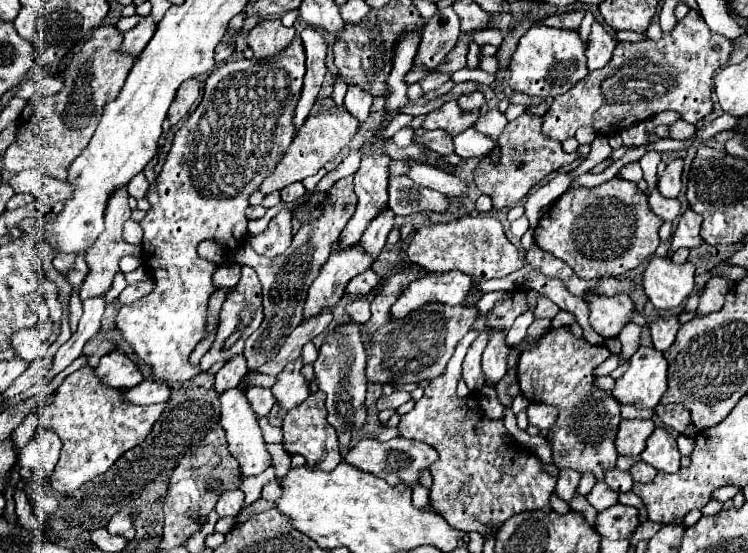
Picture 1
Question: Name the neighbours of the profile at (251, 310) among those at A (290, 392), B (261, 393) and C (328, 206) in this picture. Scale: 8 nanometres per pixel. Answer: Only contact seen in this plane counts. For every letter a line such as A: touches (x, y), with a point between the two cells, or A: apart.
A: apart
B: apart
C: touches (262, 302)

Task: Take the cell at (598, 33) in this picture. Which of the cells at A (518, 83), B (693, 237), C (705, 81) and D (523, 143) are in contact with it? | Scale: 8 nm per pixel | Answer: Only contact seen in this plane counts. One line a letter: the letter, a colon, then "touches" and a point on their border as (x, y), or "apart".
A: touches (586, 58)
B: apart
C: touches (609, 59)
D: apart

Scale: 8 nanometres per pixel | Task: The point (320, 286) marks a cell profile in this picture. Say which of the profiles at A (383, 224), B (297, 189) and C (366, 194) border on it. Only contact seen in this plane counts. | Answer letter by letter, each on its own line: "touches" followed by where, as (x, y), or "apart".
A: touches (366, 252)
B: apart
C: touches (349, 248)

